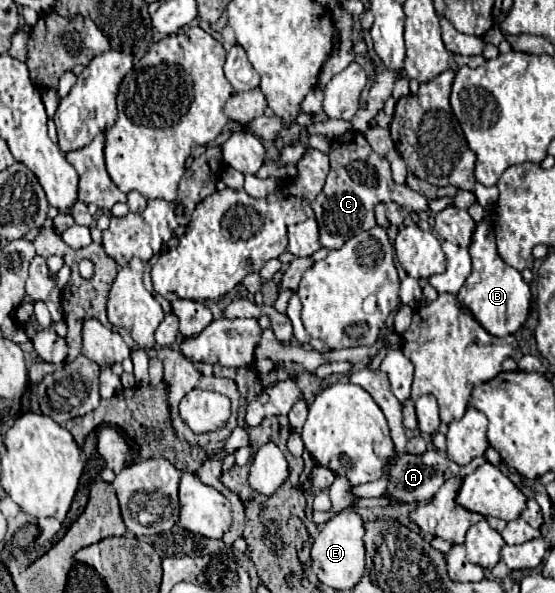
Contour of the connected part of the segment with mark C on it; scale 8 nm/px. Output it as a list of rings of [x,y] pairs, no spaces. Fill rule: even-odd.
[[[349,130],[343,136],[335,138],[331,144],[329,160],[331,160],[331,170],[327,174],[325,186],[319,198],[313,202],[315,220],[319,224],[319,234],[321,234],[319,238],[321,246],[335,250],[335,248],[341,248],[345,240],[349,240],[357,232],[371,230],[375,226],[375,216],[373,216],[375,204],[393,200],[393,194],[413,194],[415,214],[429,210],[429,200],[425,196],[417,194],[409,186],[397,186],[393,182],[387,158],[375,154],[361,132]]]

